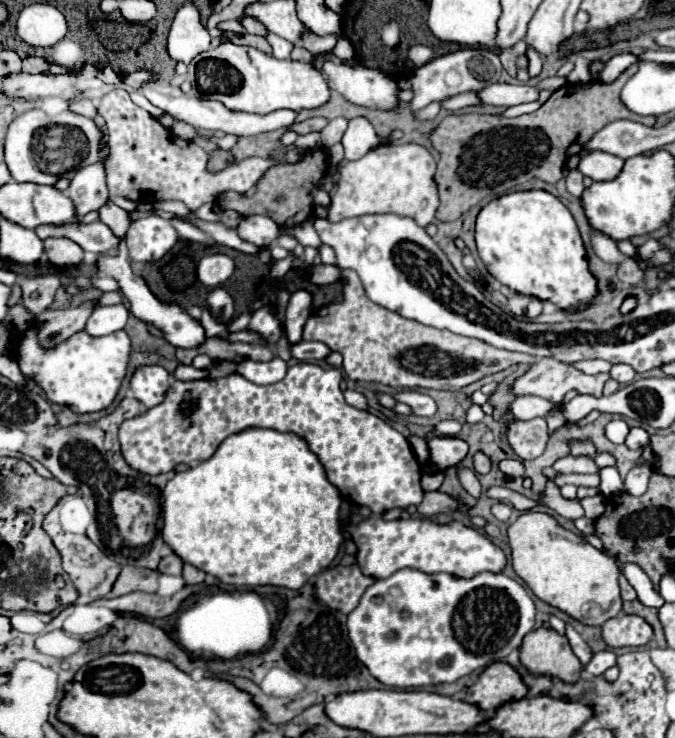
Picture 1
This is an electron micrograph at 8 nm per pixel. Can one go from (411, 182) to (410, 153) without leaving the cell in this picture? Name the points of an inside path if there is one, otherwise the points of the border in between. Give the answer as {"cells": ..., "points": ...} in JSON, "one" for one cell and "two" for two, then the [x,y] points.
{"cells":"one","points":[[415,178],[408,165]]}

